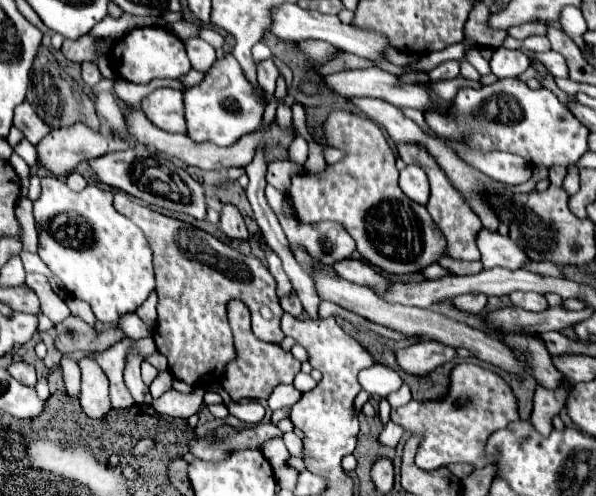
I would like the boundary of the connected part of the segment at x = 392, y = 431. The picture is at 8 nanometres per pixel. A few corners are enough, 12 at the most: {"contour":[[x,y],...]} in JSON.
{"contour":[[388,422],[378,436],[380,444],[396,448],[402,428]]}

